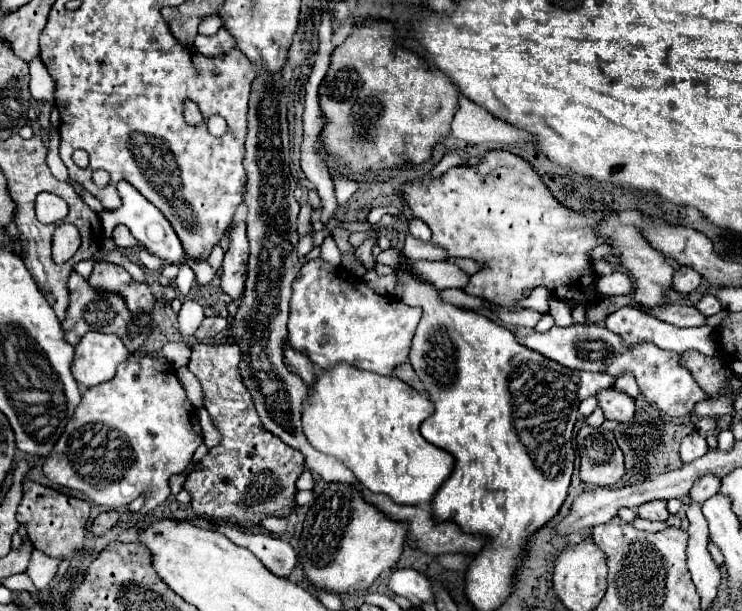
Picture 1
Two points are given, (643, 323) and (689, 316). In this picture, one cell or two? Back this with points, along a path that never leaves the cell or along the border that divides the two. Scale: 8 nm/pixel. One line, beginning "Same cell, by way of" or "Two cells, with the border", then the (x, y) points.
Two cells, with the border (640, 306), (641, 310), (648, 312), (657, 320), (662, 320), (673, 326), (686, 328), (705, 325)

